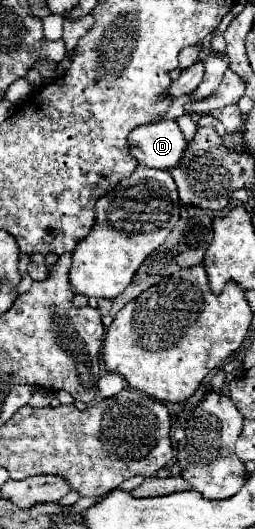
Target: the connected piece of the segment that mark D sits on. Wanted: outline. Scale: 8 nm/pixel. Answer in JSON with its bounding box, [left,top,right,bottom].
[129,121,187,169]

